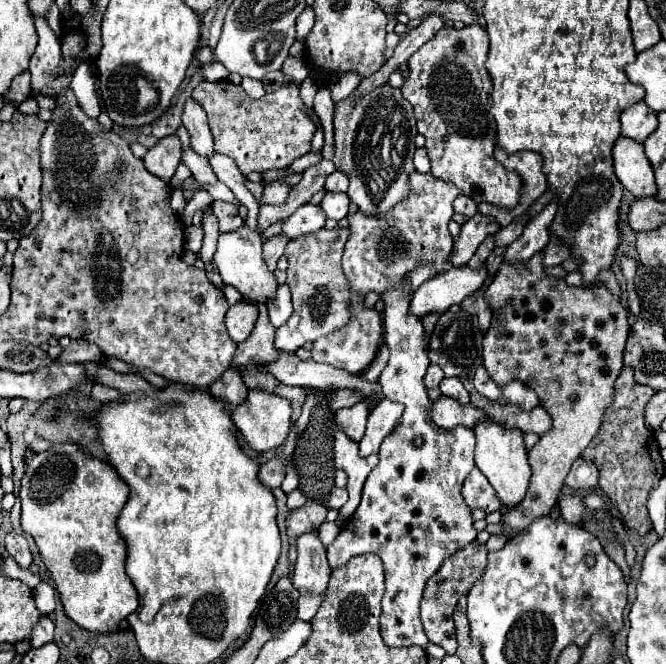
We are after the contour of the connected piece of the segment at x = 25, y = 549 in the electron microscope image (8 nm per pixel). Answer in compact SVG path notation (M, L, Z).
M9 532L5 536L5 548L7 548L9 556L13 556L23 568L29 568L31 552L29 552L29 544L27 544L25 536L21 536L17 532Z

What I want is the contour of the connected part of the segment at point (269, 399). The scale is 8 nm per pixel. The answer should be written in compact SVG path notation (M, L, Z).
M249 390L247 400L235 408L233 422L245 436L247 444L257 452L267 452L273 448L279 448L291 430L291 404L283 400L281 396L273 396L263 390Z

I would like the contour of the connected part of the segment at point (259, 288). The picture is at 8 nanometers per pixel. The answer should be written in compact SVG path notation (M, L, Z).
M241 226L235 232L227 232L219 236L217 252L215 252L215 264L219 268L219 274L225 284L235 286L243 296L249 296L255 304L265 304L267 298L271 298L277 290L275 276L267 270L263 256L261 256L261 236L253 232L247 226Z

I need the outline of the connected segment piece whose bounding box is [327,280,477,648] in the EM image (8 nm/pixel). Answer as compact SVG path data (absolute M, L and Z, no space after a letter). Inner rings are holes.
M405 280L383 294L383 302L385 302L383 336L385 336L385 344L389 346L391 356L379 376L379 384L381 384L383 394L395 402L401 402L405 410L403 410L399 426L395 428L395 434L383 440L383 446L379 450L379 464L369 472L369 478L363 486L361 504L357 506L355 514L345 524L345 528L339 532L339 536L327 548L327 558L329 558L331 568L335 568L335 566L347 564L349 558L361 552L377 554L385 566L385 586L387 586L385 596L383 596L383 614L381 614L381 636L385 644L387 646L417 644L425 648L427 636L423 632L423 624L419 618L419 602L423 596L425 582L439 570L445 558L465 548L477 536L473 528L473 520L471 520L471 508L463 502L463 496L461 496L461 486L465 478L469 476L471 468L475 466L473 462L475 434L473 430L467 430L463 426L463 438L457 438L455 432L435 426L429 418L429 412L427 412L429 396L423 384L423 376L427 372L427 366L431 364L427 358L427 340L423 336L421 318L409 316L411 296L403 292L403 284Z

